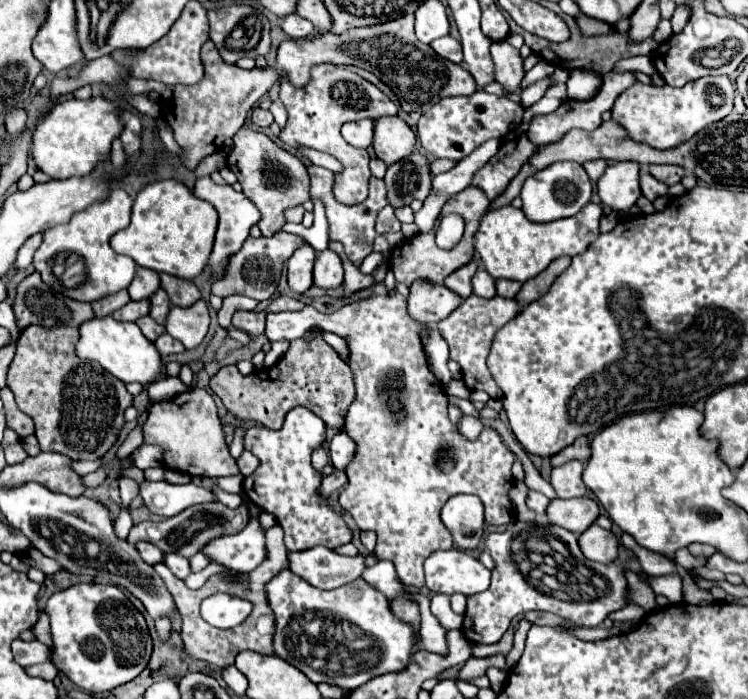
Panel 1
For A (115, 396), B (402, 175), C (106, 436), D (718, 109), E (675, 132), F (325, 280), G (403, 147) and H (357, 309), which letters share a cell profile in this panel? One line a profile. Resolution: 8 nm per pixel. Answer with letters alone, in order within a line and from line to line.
A C
B
D E
F
G
H

